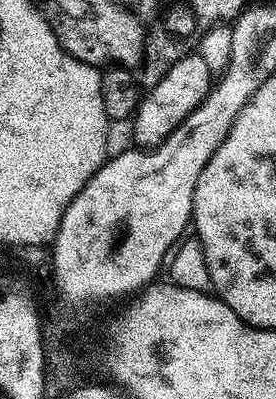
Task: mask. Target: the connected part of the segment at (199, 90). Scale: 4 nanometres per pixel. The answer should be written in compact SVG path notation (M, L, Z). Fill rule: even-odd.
M194 52L186 59L178 59L155 87L147 90L140 98L140 104L131 118L132 137L137 146L155 147L162 144L173 131L190 116L206 99L208 90L214 84L214 74L206 67L206 59Z

